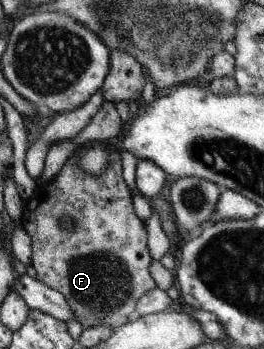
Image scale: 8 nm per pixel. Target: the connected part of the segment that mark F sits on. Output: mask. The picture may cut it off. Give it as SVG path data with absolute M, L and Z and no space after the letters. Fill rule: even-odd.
M115 153L111 156L113 161L110 168L100 175L85 171L79 158L79 155L71 155L54 180L36 187L33 196L24 203L21 225L32 242L30 265L36 270L36 279L66 298L83 329L104 323L114 329L132 320L139 300L156 287L150 273L151 253L147 250L147 230L134 211L131 190L123 178L121 155ZM63 216L76 222L74 231L65 231L58 226Z

